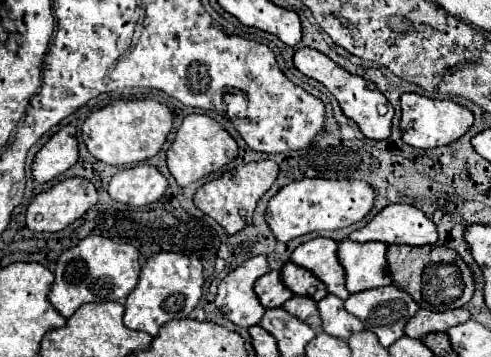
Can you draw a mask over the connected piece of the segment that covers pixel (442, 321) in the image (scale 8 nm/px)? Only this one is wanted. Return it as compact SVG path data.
M420 308L406 324L404 334L410 338L422 338L430 332L446 332L452 326L458 326L470 318L466 308L458 310L446 310L446 312L430 312Z

